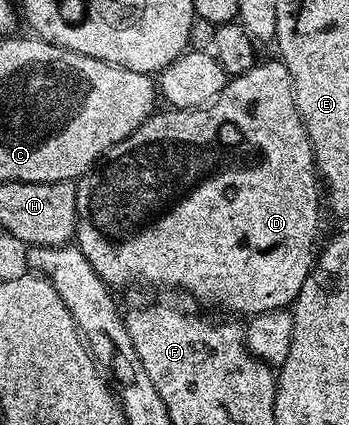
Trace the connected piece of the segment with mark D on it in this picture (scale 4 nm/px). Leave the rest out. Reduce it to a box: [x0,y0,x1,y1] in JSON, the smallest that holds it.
[76,61,324,316]

